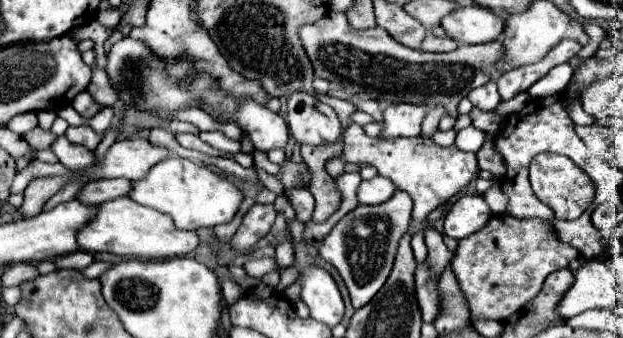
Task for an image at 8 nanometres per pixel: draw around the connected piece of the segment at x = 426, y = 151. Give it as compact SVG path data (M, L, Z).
M357 124L347 126L347 140L345 140L341 160L353 162L353 164L371 164L379 170L381 176L393 180L399 190L407 192L413 198L413 204L415 204L413 220L420 225L423 225L431 210L435 210L439 204L447 202L453 194L465 188L479 172L477 156L473 152L463 152L455 146L449 146L449 148L437 146L427 136L397 138L397 140L371 138Z

